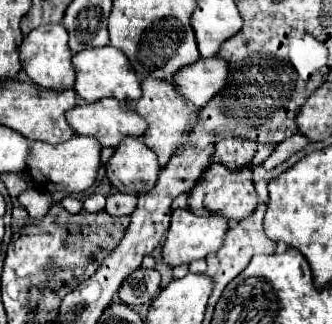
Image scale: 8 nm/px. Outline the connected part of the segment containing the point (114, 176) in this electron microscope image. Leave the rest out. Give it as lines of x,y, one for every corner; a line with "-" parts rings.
124,137
106,163
106,175
120,193
140,195
156,185
160,165
140,137

